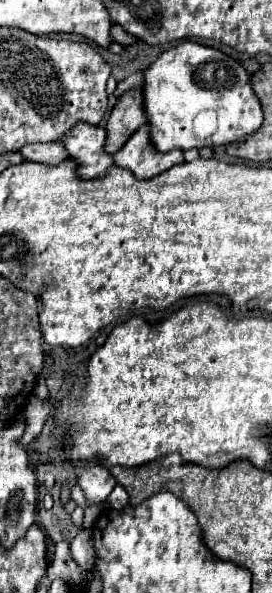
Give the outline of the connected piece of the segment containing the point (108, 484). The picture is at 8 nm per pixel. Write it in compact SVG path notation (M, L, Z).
M92 465L88 469L76 467L76 475L78 475L78 485L82 487L84 495L90 501L90 507L84 511L84 527L92 527L100 509L98 505L106 501L106 497L112 493L116 479L110 475L110 471L106 467L98 467Z

